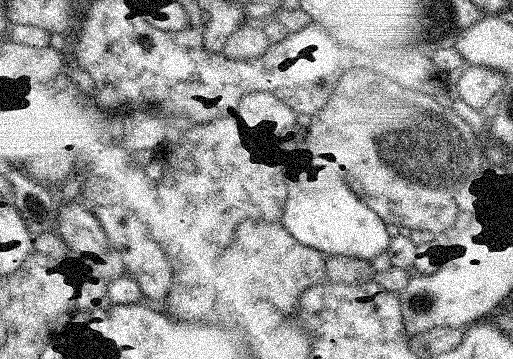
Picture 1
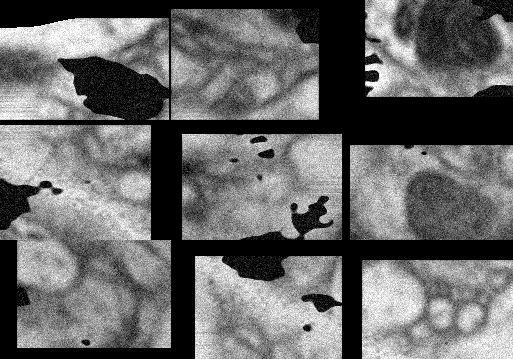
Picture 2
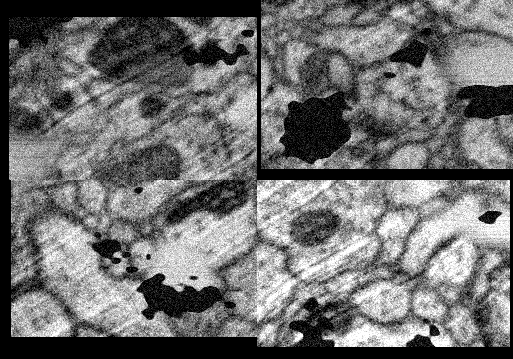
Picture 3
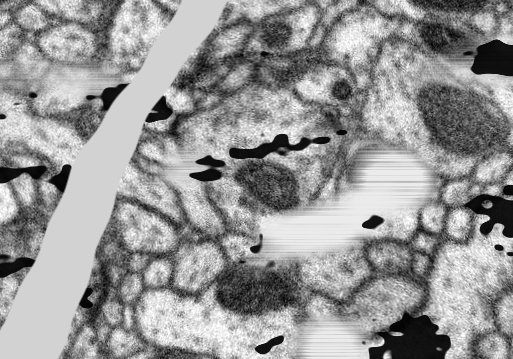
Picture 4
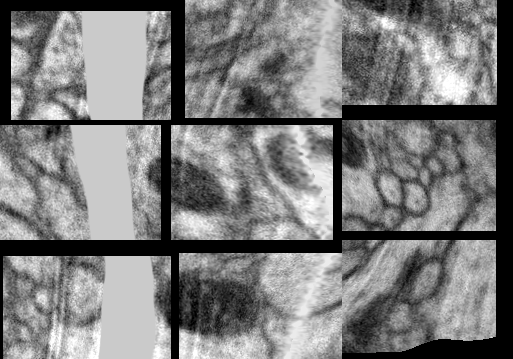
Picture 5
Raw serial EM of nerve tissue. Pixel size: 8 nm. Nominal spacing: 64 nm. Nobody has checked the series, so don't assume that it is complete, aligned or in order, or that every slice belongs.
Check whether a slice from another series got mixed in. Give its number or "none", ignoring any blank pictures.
none

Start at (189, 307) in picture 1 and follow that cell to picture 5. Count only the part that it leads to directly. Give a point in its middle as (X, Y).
(83, 295)

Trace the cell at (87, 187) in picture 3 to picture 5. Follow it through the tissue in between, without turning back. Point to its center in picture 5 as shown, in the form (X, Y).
(417, 138)

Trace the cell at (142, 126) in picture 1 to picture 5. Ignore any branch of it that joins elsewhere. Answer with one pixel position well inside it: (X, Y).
(51, 115)

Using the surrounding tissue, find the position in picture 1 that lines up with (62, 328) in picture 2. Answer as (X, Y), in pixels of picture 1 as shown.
(4, 307)

